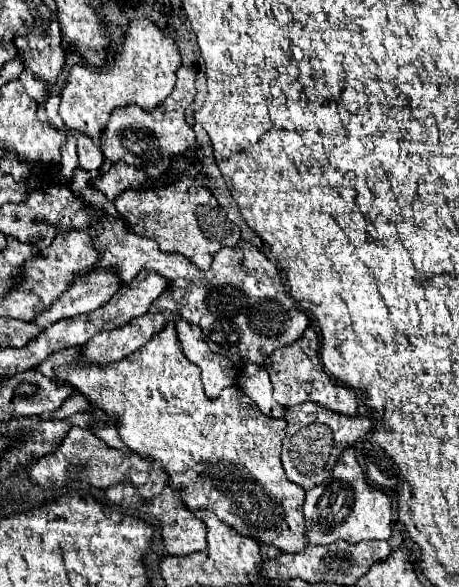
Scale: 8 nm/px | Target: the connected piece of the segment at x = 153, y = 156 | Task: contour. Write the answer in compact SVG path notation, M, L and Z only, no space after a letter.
M181 67L177 71L177 83L171 95L153 111L143 111L139 105L123 105L123 109L115 109L107 121L107 127L101 135L101 151L105 159L109 161L127 161L129 165L135 165L143 169L149 177L161 177L169 169L169 157L171 155L181 155L185 149L189 149L195 143L195 133L193 129L185 123L185 109L193 103L195 97L195 69L193 67Z

